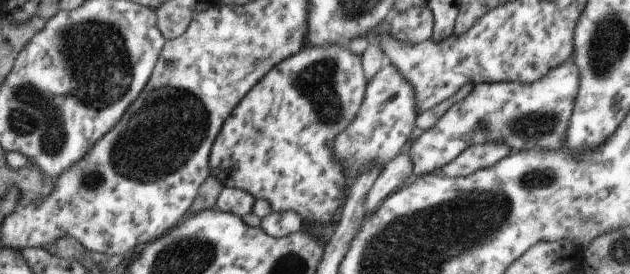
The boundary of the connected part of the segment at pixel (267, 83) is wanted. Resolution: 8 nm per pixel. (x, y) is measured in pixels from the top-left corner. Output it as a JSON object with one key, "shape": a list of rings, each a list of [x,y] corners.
{"shape":[[[332,45],[329,47],[310,47],[306,46],[296,54],[285,58],[269,71],[249,92],[236,104],[232,114],[226,118],[220,133],[210,152],[210,175],[218,178],[223,186],[238,188],[250,192],[254,199],[266,200],[272,206],[272,212],[281,213],[294,211],[301,216],[304,222],[314,222],[314,224],[328,224],[332,222],[334,214],[340,210],[340,206],[345,201],[345,191],[347,190],[347,168],[343,167],[343,162],[339,161],[334,154],[333,144],[337,134],[348,128],[348,125],[354,120],[355,114],[361,107],[365,97],[367,87],[363,68],[361,65],[361,56],[356,56],[344,48],[342,45]]]}

